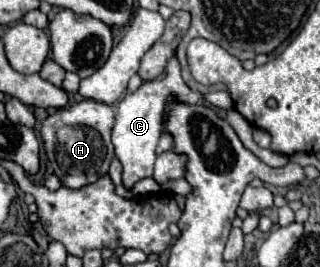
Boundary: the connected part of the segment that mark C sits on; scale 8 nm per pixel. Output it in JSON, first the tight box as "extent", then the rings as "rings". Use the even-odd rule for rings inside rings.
{"extent":[112,56,202,188],"rings":[[[176,56],[168,62],[166,76],[144,82],[136,92],[126,92],[126,96],[116,106],[116,124],[112,130],[112,144],[116,148],[118,160],[124,166],[122,178],[124,178],[126,188],[130,188],[134,182],[138,182],[146,176],[152,176],[152,168],[154,168],[154,160],[156,160],[156,146],[164,132],[164,106],[166,106],[168,98],[174,98],[176,102],[182,102],[182,104],[198,104],[202,100],[200,92],[192,92],[184,84]]]}

